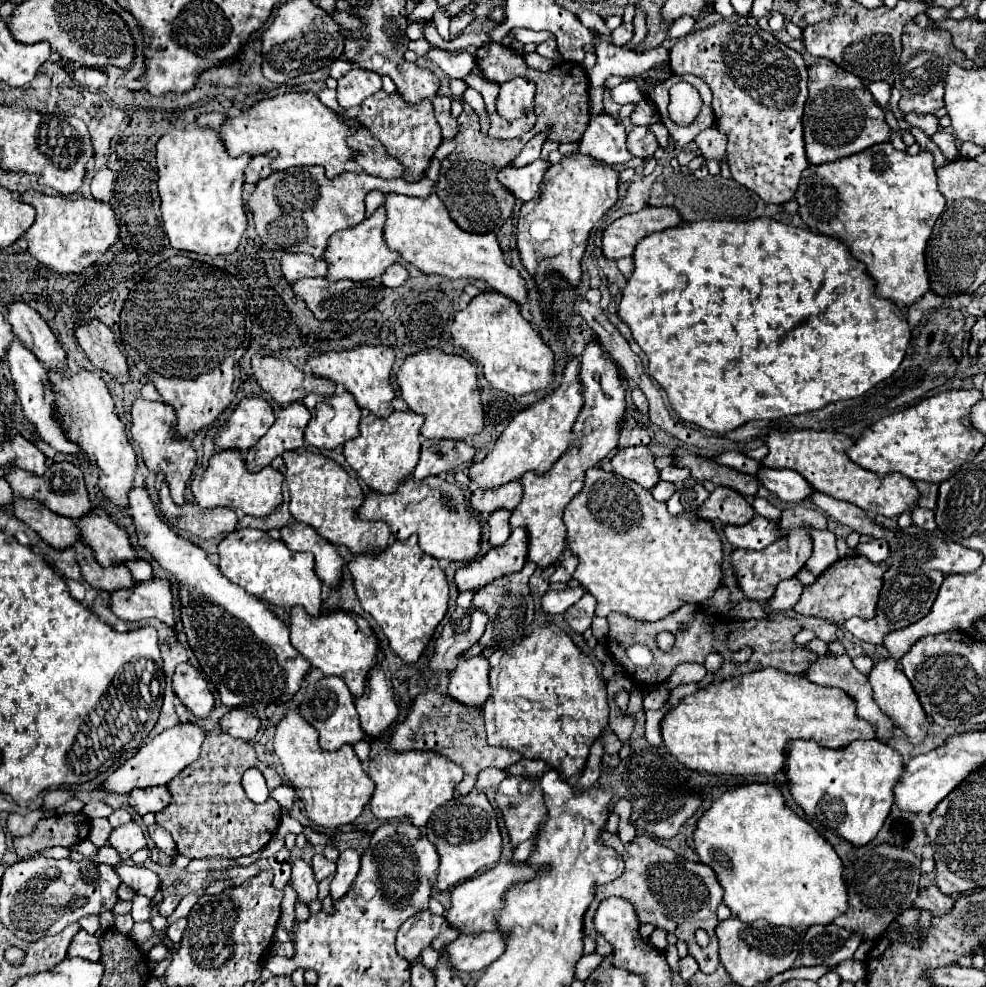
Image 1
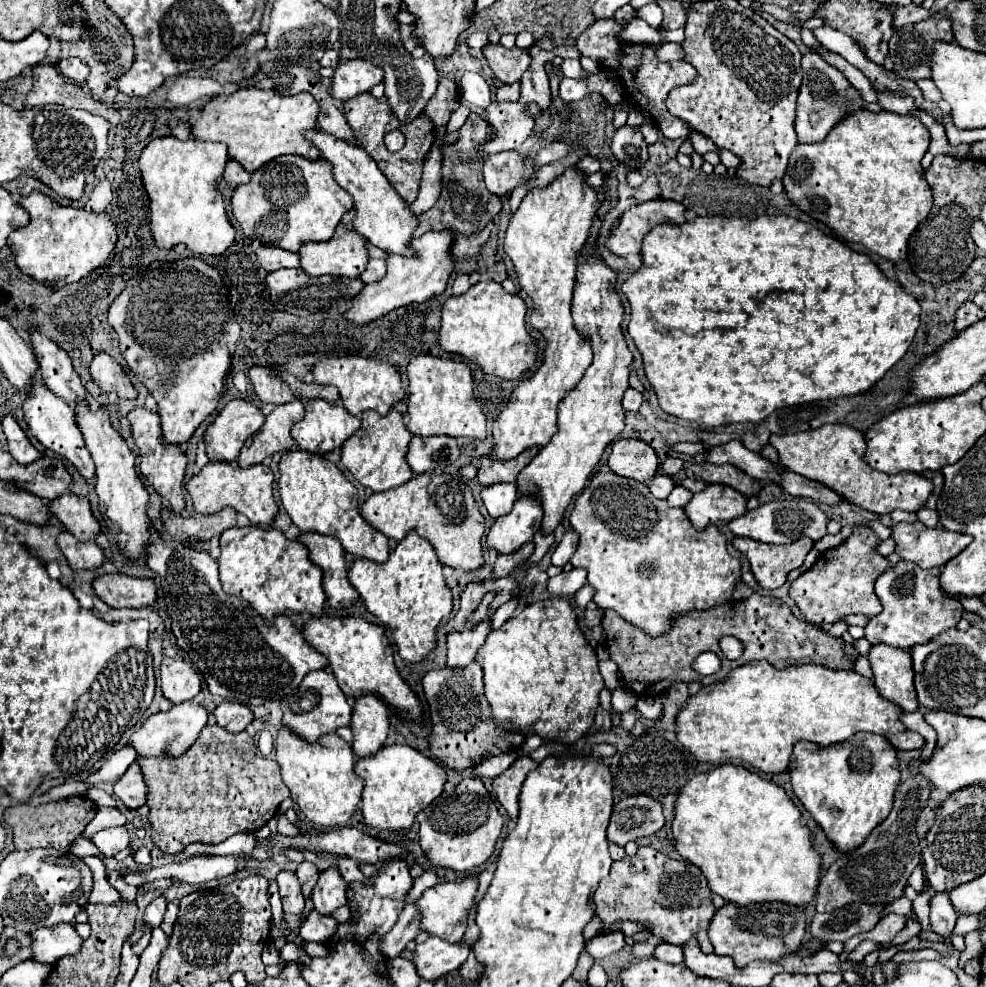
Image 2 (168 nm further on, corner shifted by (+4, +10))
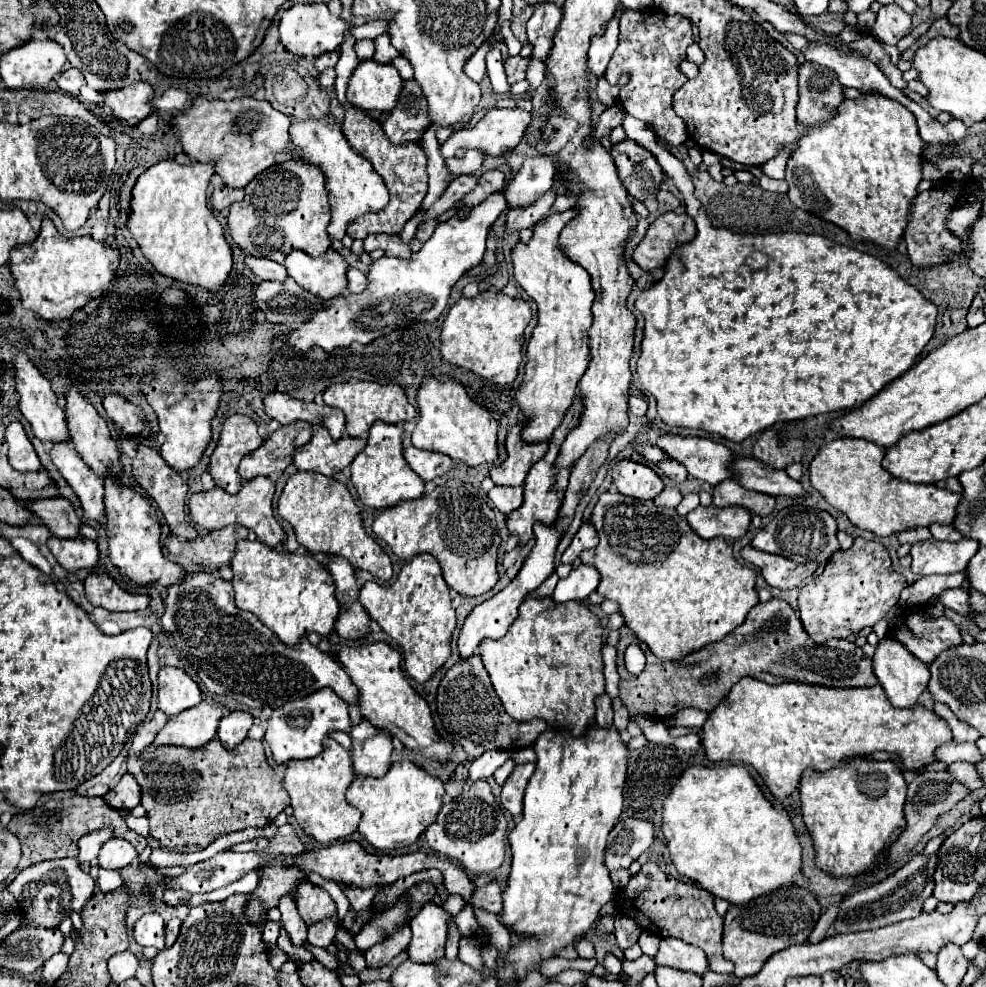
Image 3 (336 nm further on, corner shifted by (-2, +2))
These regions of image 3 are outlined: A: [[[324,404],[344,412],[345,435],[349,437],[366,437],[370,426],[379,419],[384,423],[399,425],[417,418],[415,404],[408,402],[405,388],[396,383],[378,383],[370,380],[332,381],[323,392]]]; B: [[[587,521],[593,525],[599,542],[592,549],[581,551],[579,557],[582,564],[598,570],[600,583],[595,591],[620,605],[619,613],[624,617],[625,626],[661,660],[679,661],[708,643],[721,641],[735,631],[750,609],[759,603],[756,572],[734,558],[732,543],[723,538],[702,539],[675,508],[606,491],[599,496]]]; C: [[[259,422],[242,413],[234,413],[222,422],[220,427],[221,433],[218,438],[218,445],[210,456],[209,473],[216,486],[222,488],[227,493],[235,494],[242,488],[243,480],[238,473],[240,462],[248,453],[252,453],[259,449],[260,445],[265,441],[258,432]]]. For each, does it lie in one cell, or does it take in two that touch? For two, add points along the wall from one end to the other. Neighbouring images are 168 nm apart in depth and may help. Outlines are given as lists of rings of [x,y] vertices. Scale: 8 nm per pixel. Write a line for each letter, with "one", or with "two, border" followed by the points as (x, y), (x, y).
A: one
B: one
C: one

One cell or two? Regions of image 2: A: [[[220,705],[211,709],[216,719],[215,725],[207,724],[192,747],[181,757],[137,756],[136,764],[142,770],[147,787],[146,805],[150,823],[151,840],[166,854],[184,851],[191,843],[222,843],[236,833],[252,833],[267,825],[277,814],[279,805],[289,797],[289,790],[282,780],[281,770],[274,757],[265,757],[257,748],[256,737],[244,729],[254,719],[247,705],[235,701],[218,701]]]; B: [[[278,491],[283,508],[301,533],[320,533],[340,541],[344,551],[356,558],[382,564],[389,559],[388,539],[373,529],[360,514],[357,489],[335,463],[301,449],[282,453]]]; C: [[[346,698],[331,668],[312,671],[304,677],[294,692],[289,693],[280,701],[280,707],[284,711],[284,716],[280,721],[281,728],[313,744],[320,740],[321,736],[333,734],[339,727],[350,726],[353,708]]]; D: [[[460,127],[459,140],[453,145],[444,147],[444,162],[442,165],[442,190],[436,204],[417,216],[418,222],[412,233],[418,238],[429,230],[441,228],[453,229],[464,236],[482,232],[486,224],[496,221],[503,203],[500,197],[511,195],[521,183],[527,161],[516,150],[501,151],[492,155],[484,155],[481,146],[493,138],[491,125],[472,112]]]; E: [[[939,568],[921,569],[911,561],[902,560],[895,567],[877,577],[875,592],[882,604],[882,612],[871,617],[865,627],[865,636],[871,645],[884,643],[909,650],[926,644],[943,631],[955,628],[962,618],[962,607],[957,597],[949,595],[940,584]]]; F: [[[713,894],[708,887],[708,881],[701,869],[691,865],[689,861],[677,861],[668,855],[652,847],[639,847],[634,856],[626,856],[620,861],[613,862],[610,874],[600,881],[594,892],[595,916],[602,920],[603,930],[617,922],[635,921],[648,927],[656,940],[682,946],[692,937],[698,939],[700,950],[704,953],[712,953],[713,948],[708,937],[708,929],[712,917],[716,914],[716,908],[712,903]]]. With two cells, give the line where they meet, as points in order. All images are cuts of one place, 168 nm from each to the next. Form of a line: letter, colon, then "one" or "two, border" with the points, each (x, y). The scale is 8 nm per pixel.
A: two, border (217, 724), (232, 733), (244, 730)
B: one
C: one
D: two, border (484, 155), (481, 167), (482, 183), (492, 195), (499, 197)
E: one
F: one

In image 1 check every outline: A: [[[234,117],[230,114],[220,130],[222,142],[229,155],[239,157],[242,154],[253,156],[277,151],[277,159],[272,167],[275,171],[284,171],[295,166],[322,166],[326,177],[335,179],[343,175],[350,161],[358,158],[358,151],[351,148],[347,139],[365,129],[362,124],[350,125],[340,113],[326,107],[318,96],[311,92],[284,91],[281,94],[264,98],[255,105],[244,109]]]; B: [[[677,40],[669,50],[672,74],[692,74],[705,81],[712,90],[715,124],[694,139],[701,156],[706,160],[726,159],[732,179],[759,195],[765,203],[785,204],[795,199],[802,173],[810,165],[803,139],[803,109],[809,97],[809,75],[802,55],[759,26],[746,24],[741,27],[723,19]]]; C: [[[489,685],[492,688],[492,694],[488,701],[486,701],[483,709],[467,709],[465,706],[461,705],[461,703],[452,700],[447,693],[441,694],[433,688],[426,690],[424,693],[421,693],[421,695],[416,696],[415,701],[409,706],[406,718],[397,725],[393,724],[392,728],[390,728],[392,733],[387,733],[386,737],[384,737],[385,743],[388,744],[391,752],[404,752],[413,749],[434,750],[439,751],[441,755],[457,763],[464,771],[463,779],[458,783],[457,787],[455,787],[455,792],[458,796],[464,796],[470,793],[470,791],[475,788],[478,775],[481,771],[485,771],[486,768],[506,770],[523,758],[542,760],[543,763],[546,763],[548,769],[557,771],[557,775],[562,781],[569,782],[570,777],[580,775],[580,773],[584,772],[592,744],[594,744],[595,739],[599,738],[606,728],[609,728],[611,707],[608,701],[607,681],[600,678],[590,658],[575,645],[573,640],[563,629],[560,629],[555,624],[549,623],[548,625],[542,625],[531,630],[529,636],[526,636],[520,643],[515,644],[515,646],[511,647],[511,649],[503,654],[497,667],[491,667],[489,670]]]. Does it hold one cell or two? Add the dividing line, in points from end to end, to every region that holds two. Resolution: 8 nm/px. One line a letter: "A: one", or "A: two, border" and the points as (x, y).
A: one
B: two, border (714, 124), (726, 135), (725, 158)
C: two, border (482, 709), (487, 741), (493, 746), (517, 750), (523, 757)

